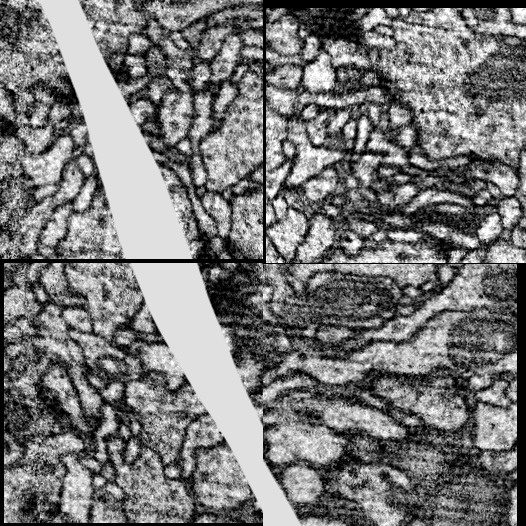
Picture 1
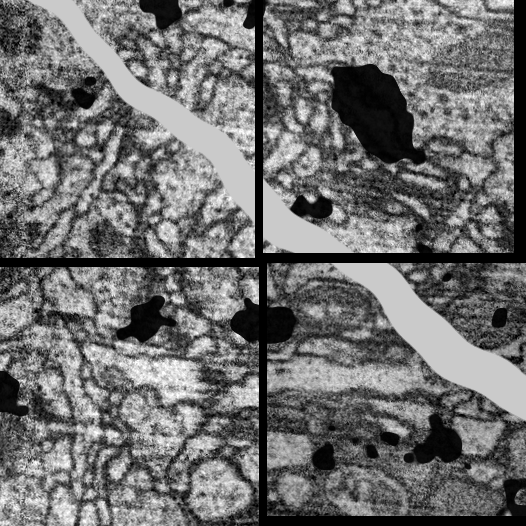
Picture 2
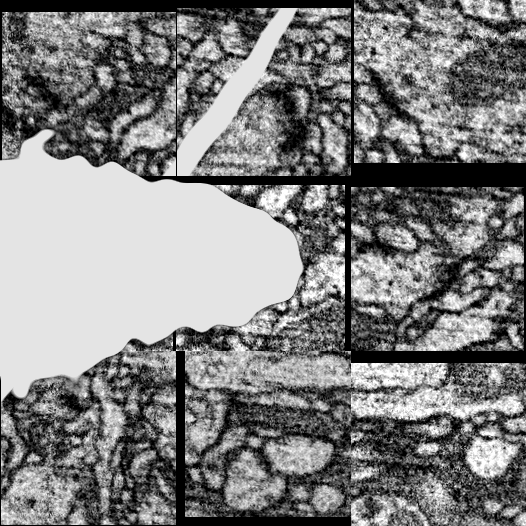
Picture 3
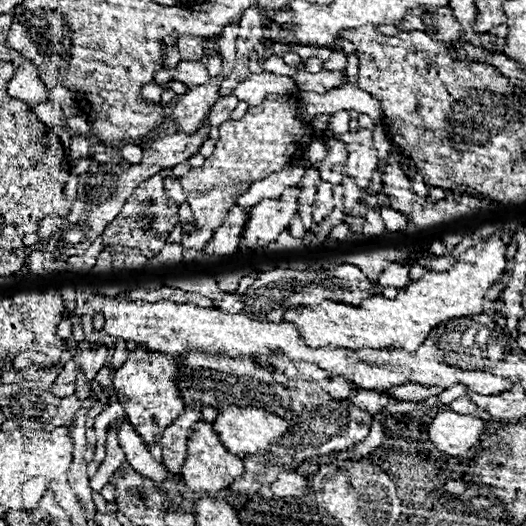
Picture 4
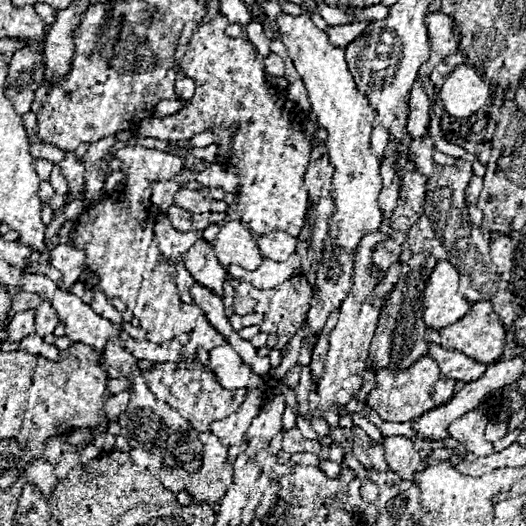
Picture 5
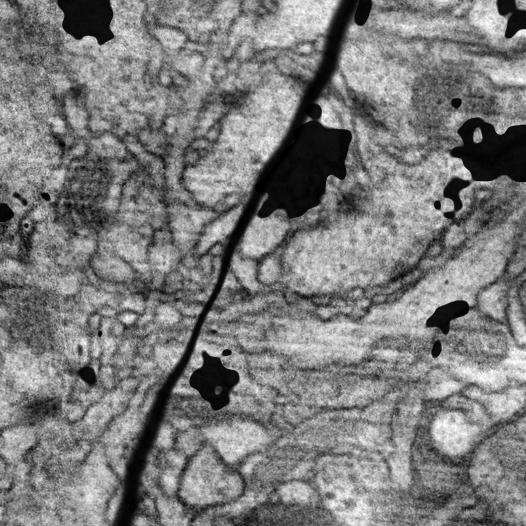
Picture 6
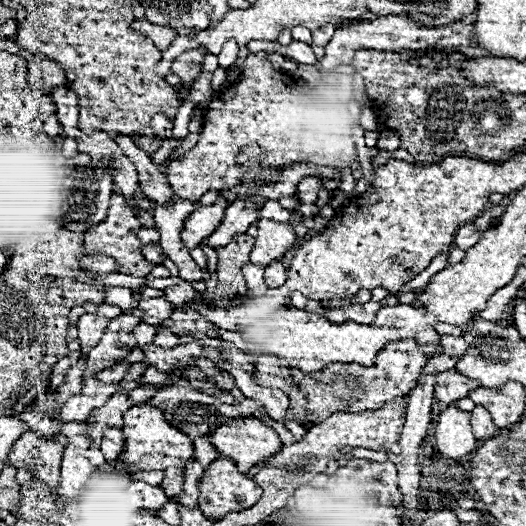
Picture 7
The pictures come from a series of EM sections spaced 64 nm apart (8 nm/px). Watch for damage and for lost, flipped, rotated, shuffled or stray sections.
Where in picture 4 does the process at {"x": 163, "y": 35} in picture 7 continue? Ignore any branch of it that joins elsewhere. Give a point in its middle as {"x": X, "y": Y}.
{"x": 191, "y": 49}

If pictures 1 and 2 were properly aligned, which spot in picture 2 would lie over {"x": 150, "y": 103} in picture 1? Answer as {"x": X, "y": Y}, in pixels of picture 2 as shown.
{"x": 114, "y": 121}

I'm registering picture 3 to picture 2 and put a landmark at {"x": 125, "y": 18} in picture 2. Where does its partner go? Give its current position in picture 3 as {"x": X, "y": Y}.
{"x": 100, "y": 21}

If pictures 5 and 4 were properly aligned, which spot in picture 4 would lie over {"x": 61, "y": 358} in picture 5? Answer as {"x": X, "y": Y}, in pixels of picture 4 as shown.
{"x": 154, "y": 94}

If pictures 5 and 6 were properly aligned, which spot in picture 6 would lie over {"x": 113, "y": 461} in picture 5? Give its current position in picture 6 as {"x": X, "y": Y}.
{"x": 51, "y": 148}

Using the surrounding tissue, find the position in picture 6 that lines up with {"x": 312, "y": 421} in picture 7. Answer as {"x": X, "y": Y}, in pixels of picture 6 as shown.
{"x": 300, "y": 416}

